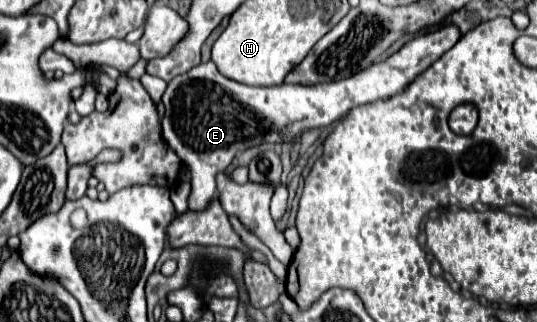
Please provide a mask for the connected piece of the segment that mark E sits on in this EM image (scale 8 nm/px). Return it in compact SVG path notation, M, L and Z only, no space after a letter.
M455 24L441 26L423 34L421 38L405 42L383 62L375 62L345 80L317 86L247 86L221 76L213 62L199 64L189 72L173 78L161 98L165 106L161 136L191 170L189 210L201 212L211 204L217 172L223 172L245 148L263 142L281 144L299 140L303 130L329 126L355 106L369 104L379 98L391 98L393 94L405 90L421 72L425 72L439 56L443 56L443 52L449 50L459 40L459 36L461 34Z

